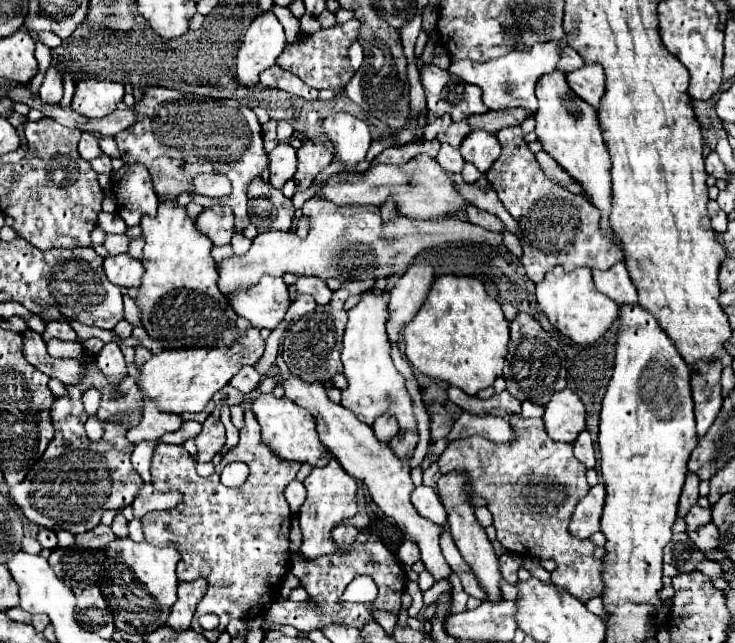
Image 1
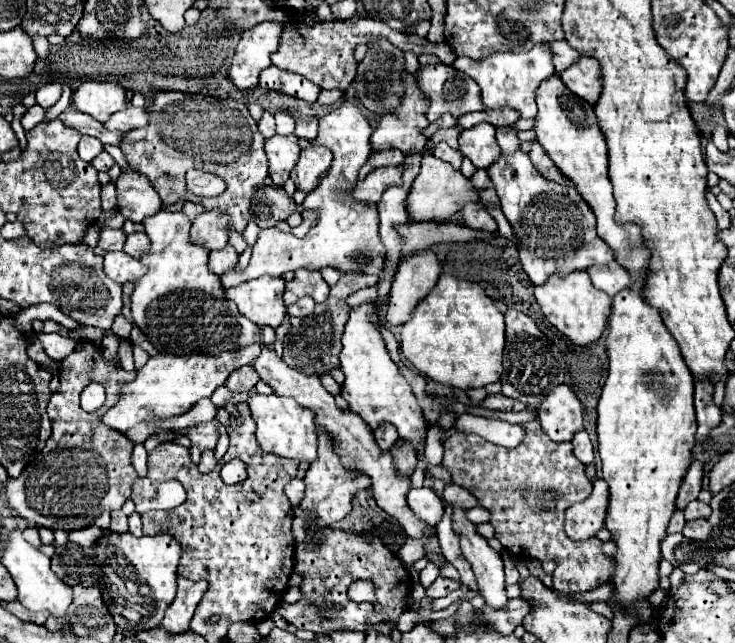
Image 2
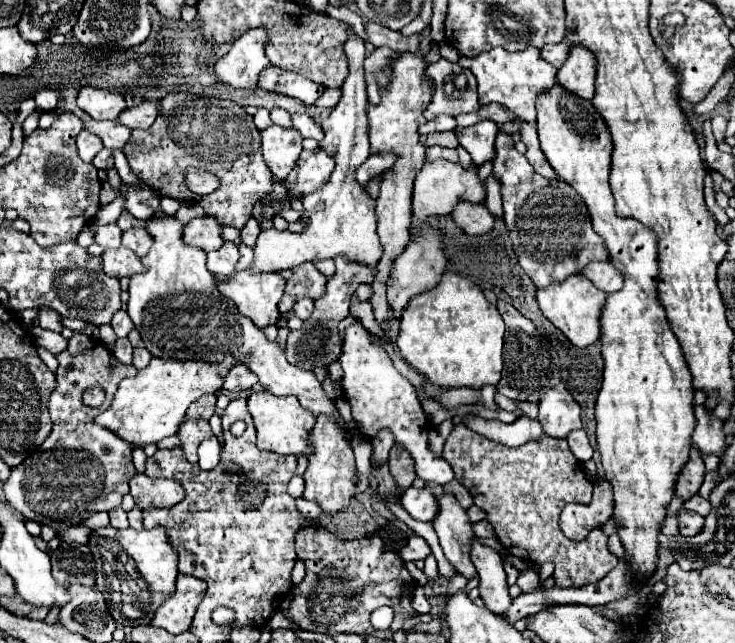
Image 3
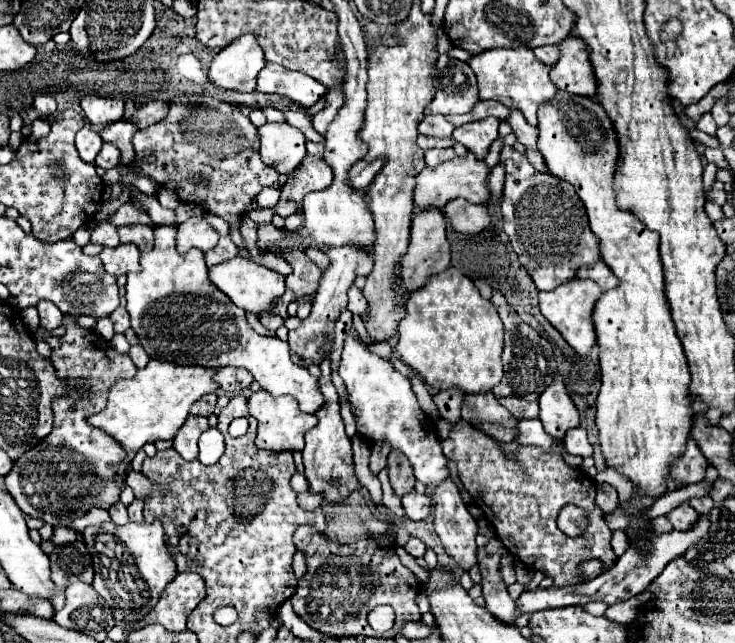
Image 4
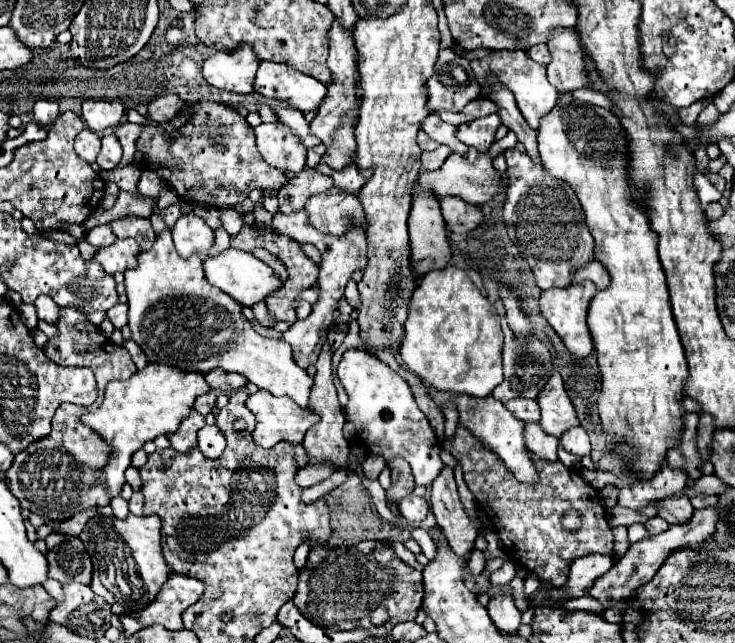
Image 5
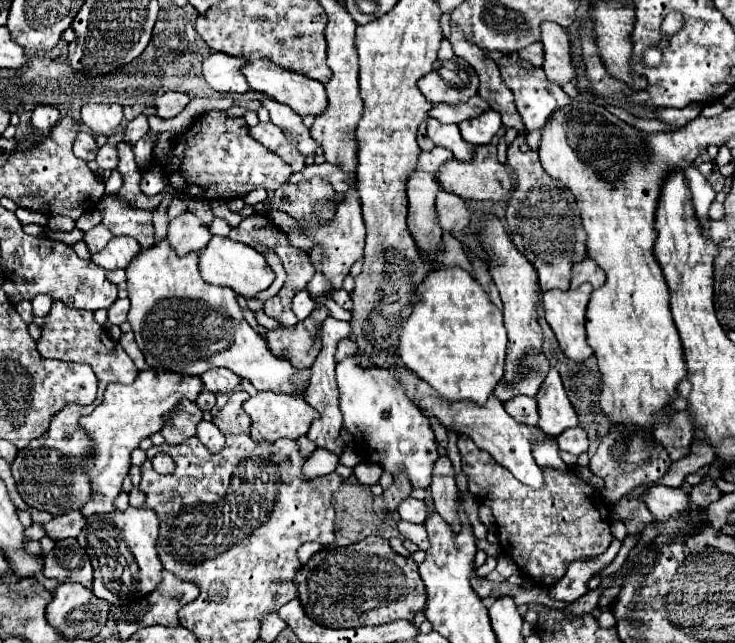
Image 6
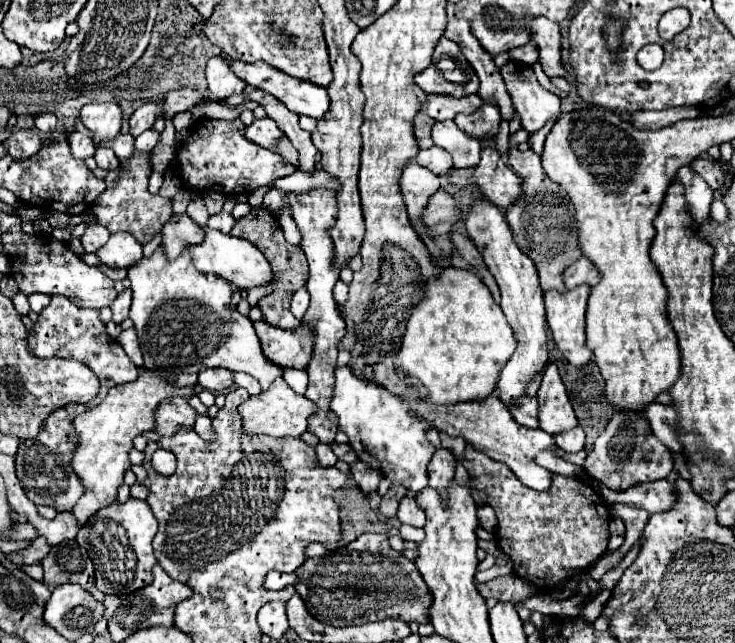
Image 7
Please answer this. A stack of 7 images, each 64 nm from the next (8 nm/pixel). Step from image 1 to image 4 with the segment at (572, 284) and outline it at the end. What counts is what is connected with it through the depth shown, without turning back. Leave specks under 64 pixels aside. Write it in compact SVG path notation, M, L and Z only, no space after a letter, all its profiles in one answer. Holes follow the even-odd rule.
M572 278L572 280L564 282L562 286L550 290L550 292L540 292L538 302L540 302L540 312L544 314L544 318L564 336L564 340L578 354L586 354L596 342L596 330L594 330L594 322L592 322L592 312L594 312L596 300L600 296L602 296L602 290L592 280Z

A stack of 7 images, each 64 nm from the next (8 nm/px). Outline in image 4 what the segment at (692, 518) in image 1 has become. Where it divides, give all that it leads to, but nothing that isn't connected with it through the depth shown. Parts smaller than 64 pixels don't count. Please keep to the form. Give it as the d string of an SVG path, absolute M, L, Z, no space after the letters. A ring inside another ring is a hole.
M704 496L704 498L692 498L688 500L688 504L698 512L698 514L708 514L712 510L712 498Z

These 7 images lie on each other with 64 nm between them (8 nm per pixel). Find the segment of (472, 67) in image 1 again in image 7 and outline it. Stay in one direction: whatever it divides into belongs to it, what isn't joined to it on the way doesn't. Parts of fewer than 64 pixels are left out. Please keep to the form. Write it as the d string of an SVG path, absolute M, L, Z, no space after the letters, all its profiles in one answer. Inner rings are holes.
M510 58L508 64L500 68L500 74L512 96L514 110L520 114L524 130L536 132L550 118L560 114L560 98L538 84L532 66Z

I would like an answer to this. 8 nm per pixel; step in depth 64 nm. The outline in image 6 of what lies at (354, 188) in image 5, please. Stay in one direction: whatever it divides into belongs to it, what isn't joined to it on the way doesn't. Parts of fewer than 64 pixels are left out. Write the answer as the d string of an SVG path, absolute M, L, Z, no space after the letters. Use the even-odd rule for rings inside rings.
M328 162L324 164L312 164L312 166L306 166L302 172L296 172L290 176L290 184L298 184L302 180L310 180L314 176L320 176L320 178L326 178L330 180L330 184L334 186L336 192L348 192L354 184L356 184L356 176L352 172L346 172L338 166L332 166Z

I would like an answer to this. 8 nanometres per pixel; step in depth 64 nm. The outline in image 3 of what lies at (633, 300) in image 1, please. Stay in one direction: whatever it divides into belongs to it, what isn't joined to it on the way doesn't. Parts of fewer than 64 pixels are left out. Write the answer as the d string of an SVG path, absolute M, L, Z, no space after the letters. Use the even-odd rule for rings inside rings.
M592 262L582 270L582 274L586 278L590 278L592 284L596 288L604 290L606 294L620 290L622 284L624 284L624 278L620 276L620 270L614 268L610 262Z

